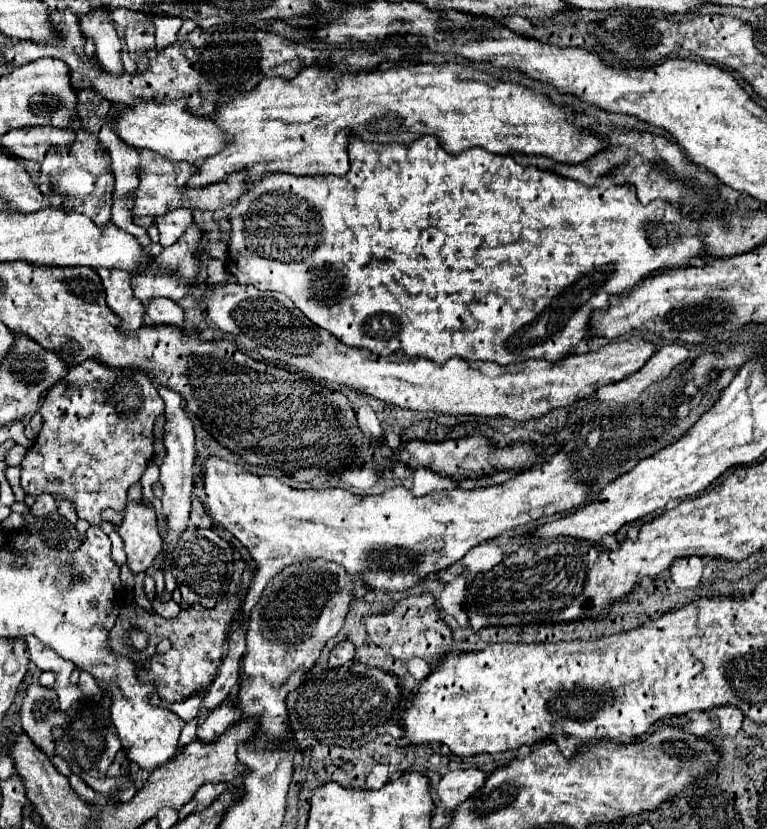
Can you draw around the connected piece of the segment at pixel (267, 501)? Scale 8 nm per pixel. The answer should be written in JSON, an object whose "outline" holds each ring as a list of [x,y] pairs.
{"outline":[[[557,452],[537,468],[525,470],[515,478],[499,486],[489,488],[451,488],[425,494],[421,498],[413,496],[411,490],[395,486],[379,496],[357,496],[343,488],[329,490],[295,490],[273,476],[255,476],[245,472],[239,464],[225,462],[217,456],[207,458],[205,472],[205,492],[209,498],[209,510],[213,520],[225,526],[253,556],[255,565],[251,587],[242,606],[243,624],[248,627],[250,613],[259,602],[267,582],[281,572],[285,566],[323,558],[341,564],[347,574],[361,574],[365,586],[381,592],[403,592],[419,584],[427,574],[439,572],[457,560],[461,560],[473,546],[499,536],[501,532],[525,526],[543,516],[553,516],[559,512],[569,512],[587,500],[589,486],[579,482],[575,474],[575,462],[565,454]]]}

